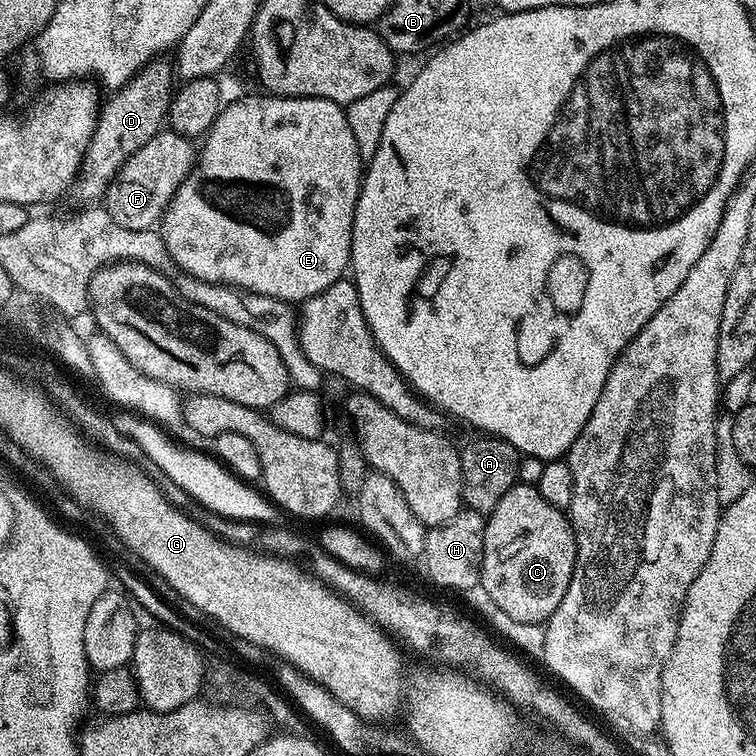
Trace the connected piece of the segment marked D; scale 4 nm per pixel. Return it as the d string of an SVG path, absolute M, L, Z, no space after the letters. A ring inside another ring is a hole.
M157 58L147 64L129 84L111 95L113 98L109 104L107 101L101 107L94 138L90 140L90 146L84 155L80 175L70 189L70 196L80 206L99 205L107 197L108 187L112 185L124 163L165 127L168 107L172 105L174 95L174 64L171 59L164 59L168 58Z

